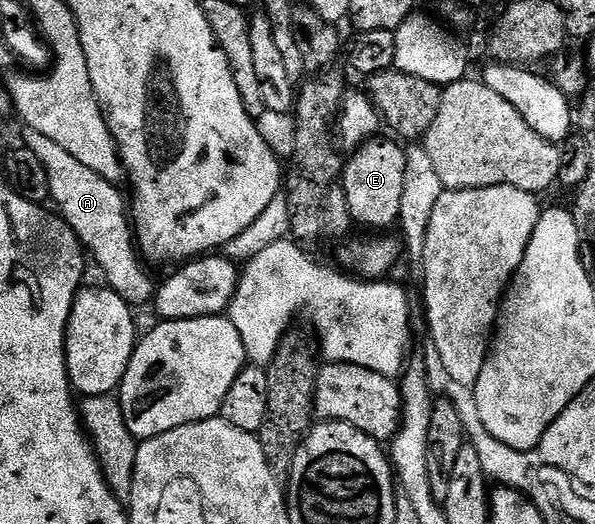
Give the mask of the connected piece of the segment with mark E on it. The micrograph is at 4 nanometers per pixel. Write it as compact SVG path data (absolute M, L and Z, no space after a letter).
M398 141L364 142L346 159L341 175L341 185L349 200L349 212L356 223L372 226L372 231L383 232L386 226L394 227L401 212L401 196L404 195L406 152Z

